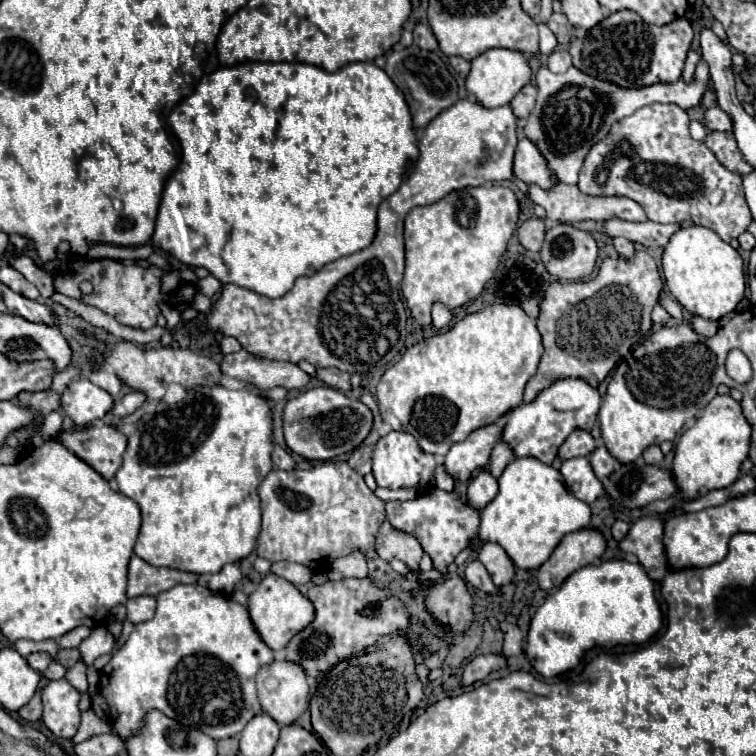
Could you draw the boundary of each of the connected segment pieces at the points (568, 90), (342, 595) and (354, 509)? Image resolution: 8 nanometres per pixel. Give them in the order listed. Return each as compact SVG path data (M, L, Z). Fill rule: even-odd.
M700 60L696 66L696 74L690 82L678 78L676 82L658 82L642 88L620 88L612 82L588 76L576 66L570 66L562 74L554 74L546 66L542 66L536 72L536 82L538 82L538 98L534 110L528 116L524 132L540 148L556 180L566 184L576 184L586 154L596 142L600 142L610 132L614 122L654 102L676 104L682 110L698 106L704 92L710 88L710 73L708 64Z
M346 578L338 582L326 582L320 586L312 586L306 594L316 608L316 618L310 626L306 626L302 632L298 632L286 650L286 660L294 660L302 664L302 668L310 676L318 676L320 672L328 672L332 666L336 666L340 660L346 660L350 656L358 656L364 652L364 648L376 644L378 638L388 636L396 630L408 628L408 618L400 612L398 604L386 596L384 590L376 588L368 578ZM370 602L378 602L380 610L376 618L360 616L360 608L364 608Z
M324 462L310 470L278 470L274 468L258 488L262 508L262 530L258 536L256 552L270 562L290 560L308 566L312 572L326 572L334 558L346 556L360 548L368 558L374 558L372 548L378 526L386 520L384 502L366 486L364 478L348 466L348 462Z

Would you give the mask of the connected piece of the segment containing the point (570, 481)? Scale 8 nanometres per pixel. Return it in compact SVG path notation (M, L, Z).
M572 458L572 460L566 460L566 462L562 462L560 472L562 472L564 482L570 488L570 492L578 500L582 500L586 504L594 502L604 492L600 480L592 472L592 466L590 466L588 458Z

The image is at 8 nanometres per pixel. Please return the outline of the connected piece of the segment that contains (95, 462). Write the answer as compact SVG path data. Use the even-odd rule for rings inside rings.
M86 426L78 430L64 430L60 442L68 446L78 458L90 464L106 480L114 478L122 464L122 454L126 450L126 436L114 426Z

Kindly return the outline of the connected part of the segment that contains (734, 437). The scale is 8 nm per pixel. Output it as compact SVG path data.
M718 394L696 418L696 424L686 430L676 444L672 478L676 482L680 502L690 502L708 494L710 490L730 486L740 474L740 464L746 460L748 448L750 424L742 414L740 404L732 396Z

